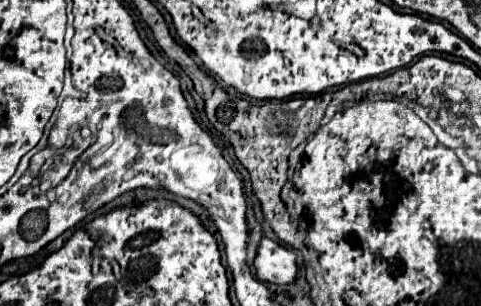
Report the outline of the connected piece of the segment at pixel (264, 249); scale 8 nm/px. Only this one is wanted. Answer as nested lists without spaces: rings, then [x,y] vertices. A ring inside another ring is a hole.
[[[262,238],[256,258],[254,258],[256,276],[262,282],[270,284],[290,284],[296,278],[296,254],[282,244]]]

